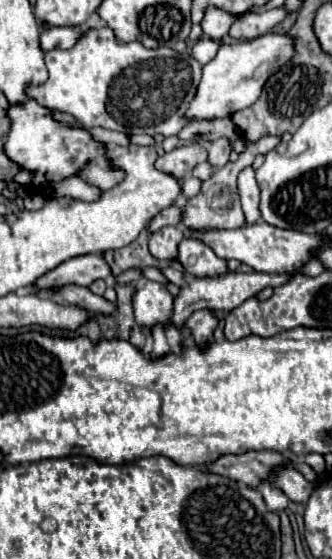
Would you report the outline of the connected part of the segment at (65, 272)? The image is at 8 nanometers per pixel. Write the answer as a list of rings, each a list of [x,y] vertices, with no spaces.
[[[99,254],[91,256],[77,256],[75,260],[65,260],[59,264],[59,268],[53,268],[51,272],[43,274],[39,280],[35,280],[33,288],[35,292],[45,292],[63,288],[67,284],[75,286],[89,286],[97,278],[109,278],[111,270],[107,268],[107,262]]]

